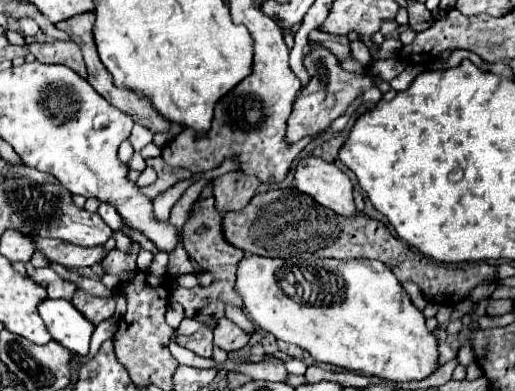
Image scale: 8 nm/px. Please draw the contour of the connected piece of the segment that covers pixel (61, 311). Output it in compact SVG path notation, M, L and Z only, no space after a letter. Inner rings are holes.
M45 299L39 305L39 315L43 317L51 337L73 351L79 357L89 353L89 341L95 325L91 325L75 307L65 299Z

